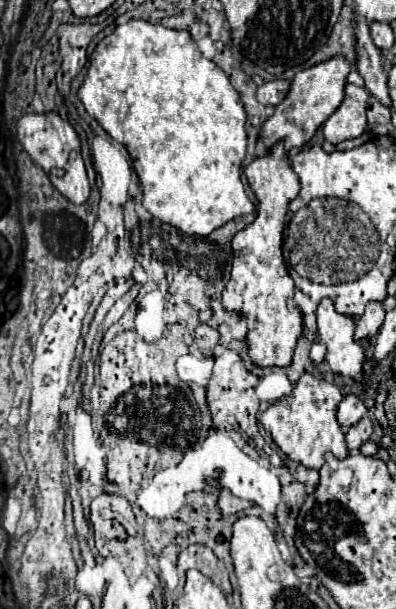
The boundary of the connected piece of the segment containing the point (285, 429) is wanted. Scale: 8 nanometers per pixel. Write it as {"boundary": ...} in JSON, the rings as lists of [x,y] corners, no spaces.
{"boundary":[[[305,373],[295,383],[295,389],[289,397],[275,401],[261,415],[261,425],[265,433],[277,443],[277,447],[291,461],[297,461],[309,469],[319,469],[325,463],[323,455],[327,451],[331,451],[337,459],[345,459],[349,453],[347,443],[345,443],[345,433],[339,421],[335,421],[341,399],[343,399],[343,391],[335,383],[319,379],[311,373]]]}

